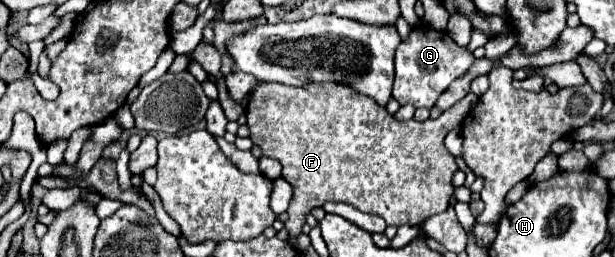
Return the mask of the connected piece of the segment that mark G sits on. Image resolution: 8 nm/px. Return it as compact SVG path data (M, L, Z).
M411 27L411 33L405 41L399 43L395 51L395 81L393 81L393 97L399 105L411 103L413 107L431 109L437 97L461 75L467 73L471 63L475 61L473 53L465 47L459 47L447 31L437 31L433 27Z

